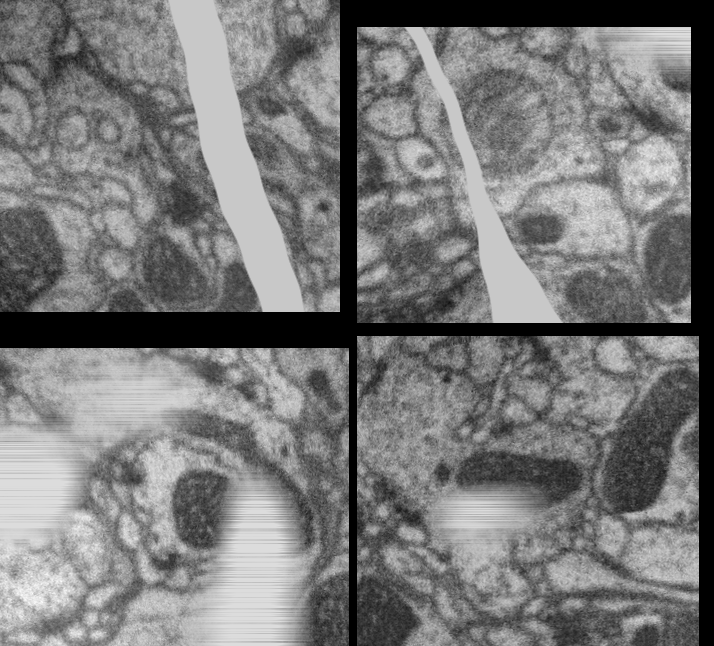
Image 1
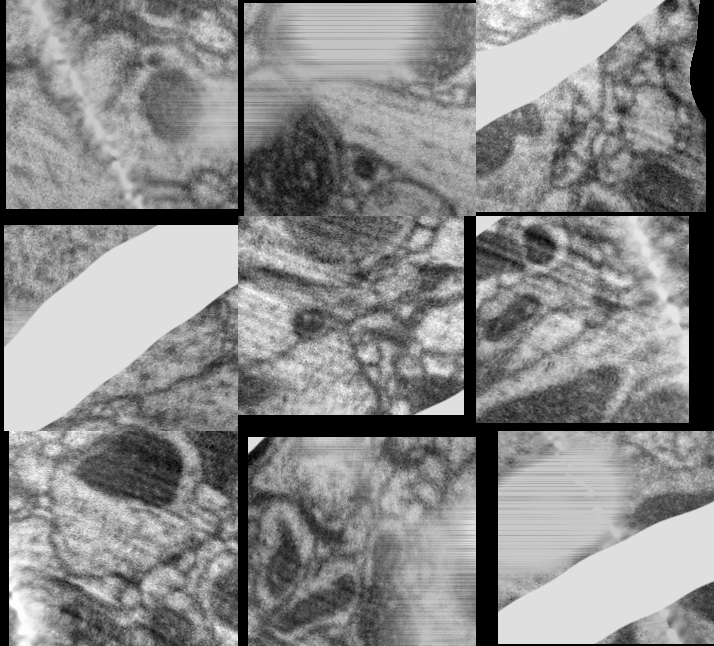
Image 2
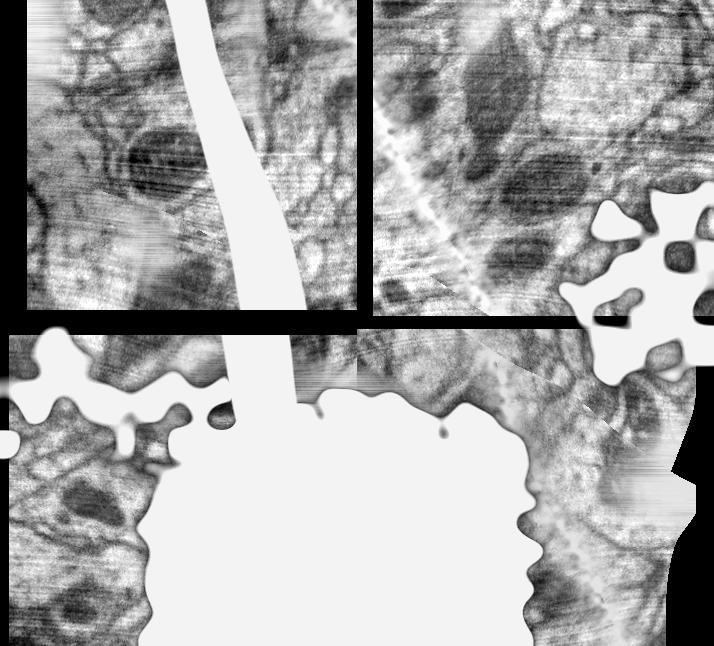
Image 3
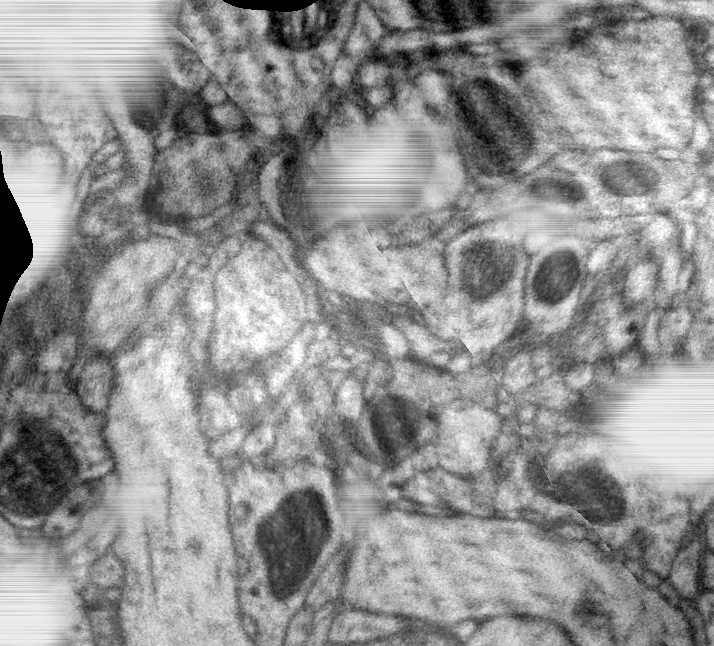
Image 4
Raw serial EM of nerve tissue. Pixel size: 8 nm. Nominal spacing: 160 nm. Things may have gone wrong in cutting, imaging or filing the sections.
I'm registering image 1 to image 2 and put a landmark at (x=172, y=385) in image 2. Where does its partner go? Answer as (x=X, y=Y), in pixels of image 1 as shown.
(x=107, y=81)

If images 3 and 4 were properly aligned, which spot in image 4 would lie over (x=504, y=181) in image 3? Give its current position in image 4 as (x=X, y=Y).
(x=510, y=157)

